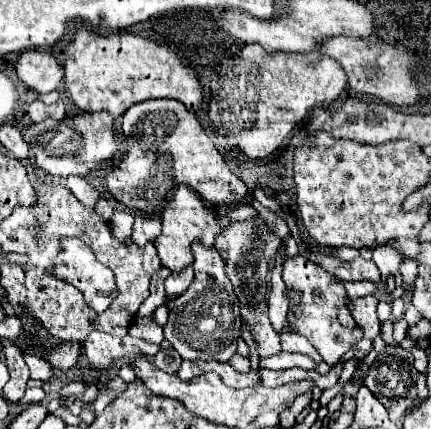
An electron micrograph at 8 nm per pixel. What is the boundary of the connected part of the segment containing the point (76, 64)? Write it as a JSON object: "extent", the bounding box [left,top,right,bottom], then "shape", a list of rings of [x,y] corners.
{"extent":[65,21,203,119],"shape":[[[77,21],[73,39],[65,49],[65,95],[81,111],[107,109],[115,119],[145,99],[171,97],[185,103],[187,109],[197,111],[203,105],[203,85],[199,75],[183,63],[183,59],[165,43],[147,39],[141,33],[115,31],[101,35]]]}

